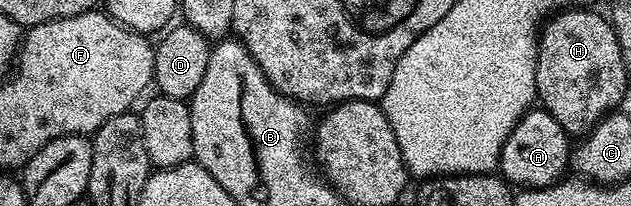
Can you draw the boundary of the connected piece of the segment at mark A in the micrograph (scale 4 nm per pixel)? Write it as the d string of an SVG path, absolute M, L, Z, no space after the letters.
M531 108L515 124L511 136L501 149L499 170L514 187L540 188L551 186L571 166L571 138L566 134L559 120L544 108Z

